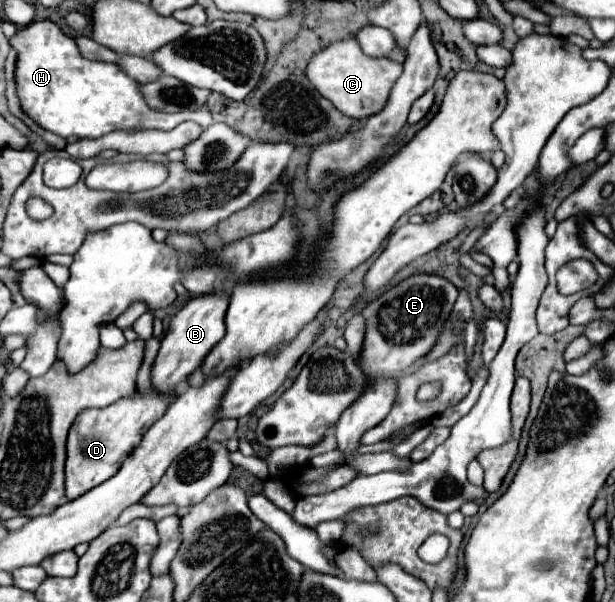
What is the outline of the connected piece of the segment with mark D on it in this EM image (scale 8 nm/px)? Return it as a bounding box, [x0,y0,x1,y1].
[65,389,171,499]

